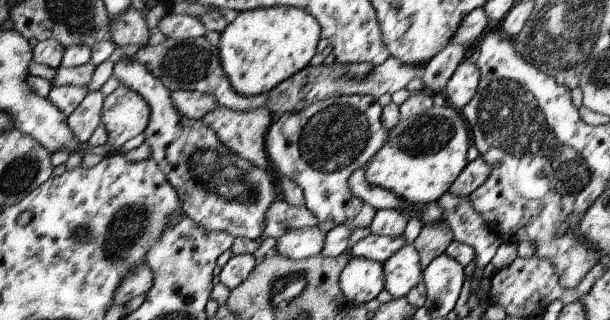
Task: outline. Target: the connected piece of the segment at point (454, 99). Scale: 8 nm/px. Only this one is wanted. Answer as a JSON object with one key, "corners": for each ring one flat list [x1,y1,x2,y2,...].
{"corners":[[463,60,444,89,446,103,460,111,474,96,479,80,480,71,476,63]]}

